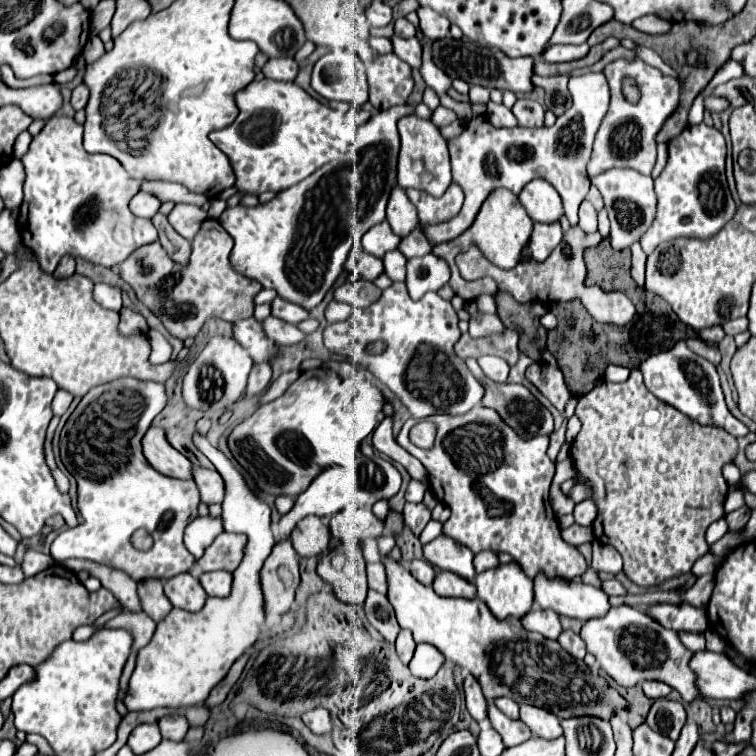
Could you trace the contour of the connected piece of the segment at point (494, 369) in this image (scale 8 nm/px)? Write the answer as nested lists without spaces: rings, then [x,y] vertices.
[[[480,356],[478,358],[478,366],[482,368],[482,372],[494,382],[506,382],[510,366],[500,360],[498,356]]]

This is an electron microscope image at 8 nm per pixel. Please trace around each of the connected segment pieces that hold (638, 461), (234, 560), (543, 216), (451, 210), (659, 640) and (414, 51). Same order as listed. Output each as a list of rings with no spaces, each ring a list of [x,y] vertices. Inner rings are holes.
[[[636,368],[626,382],[600,382],[600,386],[580,396],[576,416],[582,428],[570,446],[570,458],[580,478],[574,480],[570,498],[574,502],[586,498],[596,502],[604,532],[594,530],[594,538],[620,552],[624,572],[638,586],[654,586],[666,578],[690,572],[692,564],[708,552],[704,540],[706,528],[724,516],[728,484],[722,476],[722,466],[732,462],[734,456],[726,456],[722,446],[714,446],[706,426],[688,420],[682,412],[652,396]]]
[[[230,532],[218,534],[216,540],[206,548],[204,556],[198,560],[198,568],[202,572],[210,570],[234,572],[240,566],[240,560],[244,558],[244,544],[246,536]]]
[[[538,178],[528,182],[518,194],[518,198],[534,222],[550,224],[550,222],[556,222],[564,214],[558,192],[546,180]]]
[[[450,184],[448,190],[440,196],[434,198],[422,190],[406,190],[410,202],[418,210],[418,220],[422,224],[434,224],[434,222],[446,222],[454,218],[464,202],[464,192],[458,188],[458,184]]]
[[[628,604],[612,606],[606,616],[588,620],[582,626],[580,638],[586,642],[586,650],[596,656],[602,670],[620,686],[636,686],[644,680],[658,680],[678,690],[684,702],[692,702],[700,696],[700,690],[696,688],[696,672],[690,668],[694,652],[684,648],[676,632],[668,632],[668,628]]]
[[[392,36],[392,48],[394,48],[394,54],[408,62],[412,68],[418,68],[420,66],[420,54],[422,54],[422,48],[420,48],[420,42],[416,38],[400,38],[400,36]]]

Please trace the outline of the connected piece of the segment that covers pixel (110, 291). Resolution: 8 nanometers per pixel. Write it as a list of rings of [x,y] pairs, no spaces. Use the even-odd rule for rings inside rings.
[[[96,282],[94,284],[94,300],[110,310],[120,310],[122,308],[122,300],[120,300],[120,290],[104,284],[104,282]]]

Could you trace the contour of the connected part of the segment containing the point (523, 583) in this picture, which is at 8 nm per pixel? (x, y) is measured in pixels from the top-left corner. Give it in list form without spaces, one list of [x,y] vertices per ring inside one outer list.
[[[500,564],[498,568],[486,570],[474,580],[476,596],[488,604],[488,610],[496,618],[522,618],[534,600],[534,582],[522,572],[522,568],[512,564]]]

